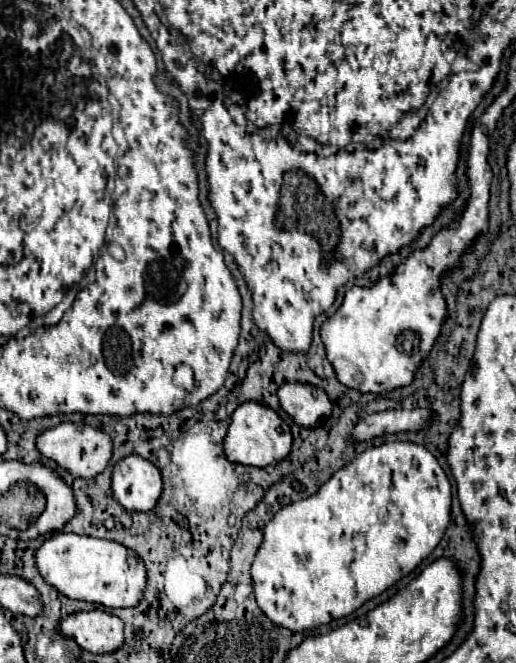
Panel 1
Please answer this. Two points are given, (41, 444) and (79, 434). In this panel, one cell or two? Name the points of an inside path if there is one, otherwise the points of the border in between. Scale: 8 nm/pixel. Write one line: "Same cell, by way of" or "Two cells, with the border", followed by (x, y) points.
Same cell, by way of (60, 436)

